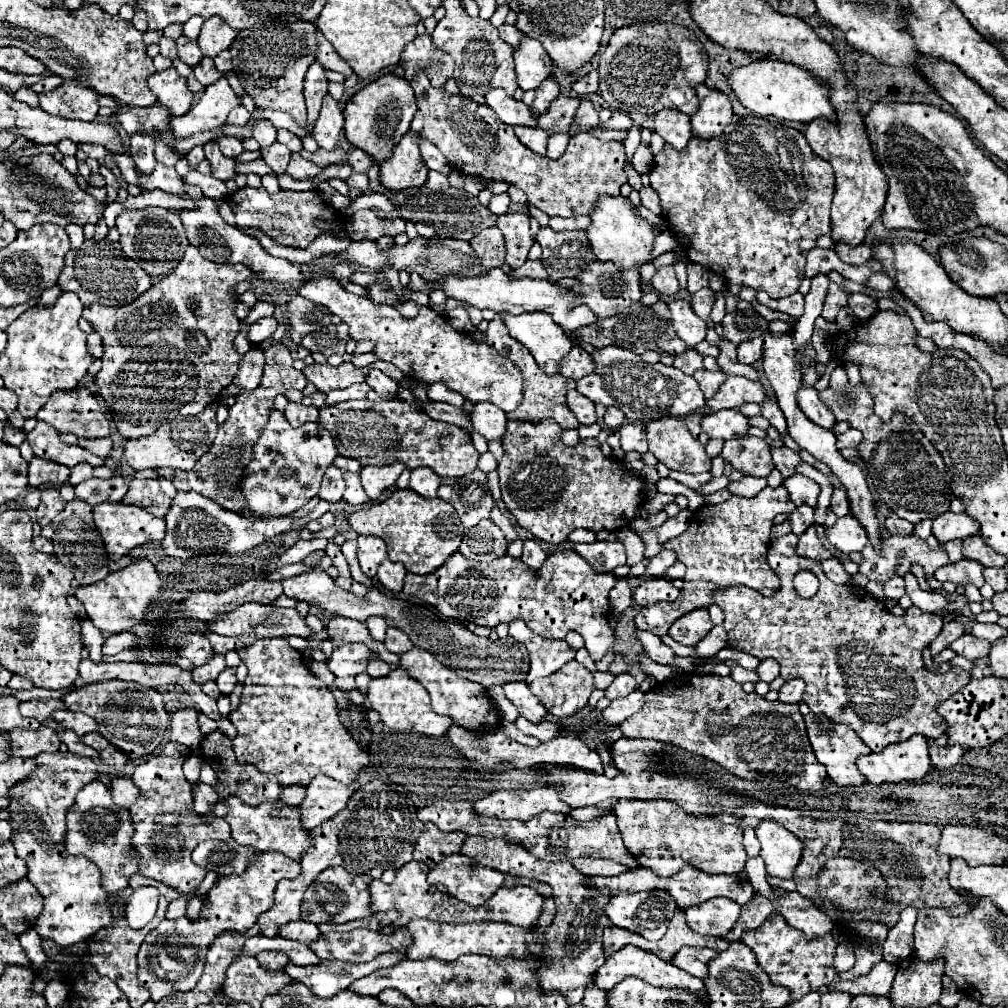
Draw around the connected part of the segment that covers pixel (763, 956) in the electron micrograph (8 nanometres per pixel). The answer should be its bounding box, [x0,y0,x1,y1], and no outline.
[741,913,837,1001]

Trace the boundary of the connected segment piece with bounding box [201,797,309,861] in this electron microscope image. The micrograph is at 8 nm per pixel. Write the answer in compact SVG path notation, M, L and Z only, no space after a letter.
M227 797L227 799L219 799L211 811L201 815L203 823L209 823L215 817L223 817L229 823L231 837L239 845L253 847L255 851L277 851L287 855L293 861L299 861L301 855L307 851L309 833L301 831L297 823L297 807L285 807L281 801L261 803L257 807L251 807L243 803L239 797Z

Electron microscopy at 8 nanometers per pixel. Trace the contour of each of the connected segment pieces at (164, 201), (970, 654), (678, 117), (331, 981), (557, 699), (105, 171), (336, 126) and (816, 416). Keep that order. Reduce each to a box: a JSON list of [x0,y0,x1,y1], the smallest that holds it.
[[121,191,195,209],[949,633,991,661],[655,109,693,149],[285,951,403,997],[529,659,595,717],[100,165,120,202],[311,95,343,151],[797,387,835,429]]

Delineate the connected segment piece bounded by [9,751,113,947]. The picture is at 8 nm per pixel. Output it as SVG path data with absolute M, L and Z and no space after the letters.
M41 753L37 759L37 771L25 783L13 787L11 819L15 829L13 845L17 855L27 863L27 877L41 893L45 907L35 921L35 931L41 939L51 939L59 947L69 947L89 939L101 927L113 923L111 909L107 905L107 893L99 883L97 867L85 857L71 857L65 853L65 815L73 805L81 787L97 779L97 765L89 757L73 753Z

